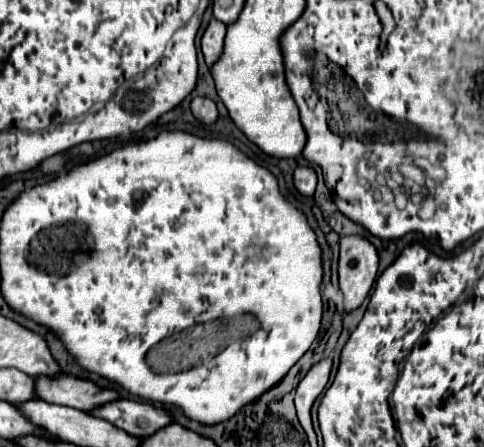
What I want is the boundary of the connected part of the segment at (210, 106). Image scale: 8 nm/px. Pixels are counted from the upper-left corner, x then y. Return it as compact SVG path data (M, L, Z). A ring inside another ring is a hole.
M194 97L190 101L190 109L192 109L194 117L204 121L204 123L214 123L216 117L218 117L216 103L212 99L206 99L206 97Z

